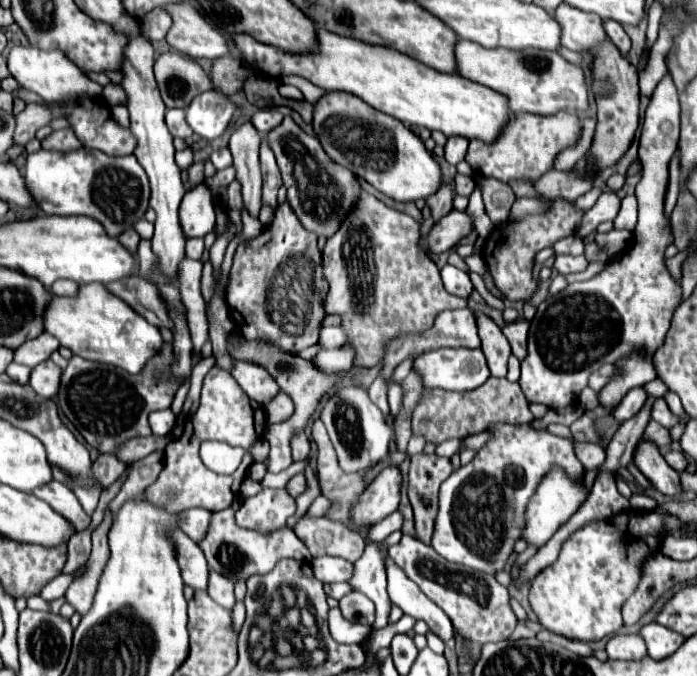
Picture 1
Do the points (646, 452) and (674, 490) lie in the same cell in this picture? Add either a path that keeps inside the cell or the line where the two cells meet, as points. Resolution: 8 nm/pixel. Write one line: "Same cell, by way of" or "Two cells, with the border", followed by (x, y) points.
Same cell, by way of (656, 472)

